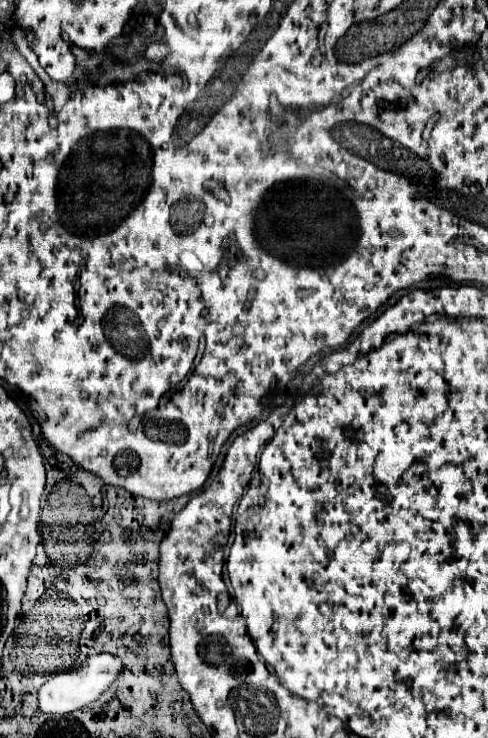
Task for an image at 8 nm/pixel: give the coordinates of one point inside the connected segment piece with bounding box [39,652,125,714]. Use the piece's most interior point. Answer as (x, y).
(74, 688)

